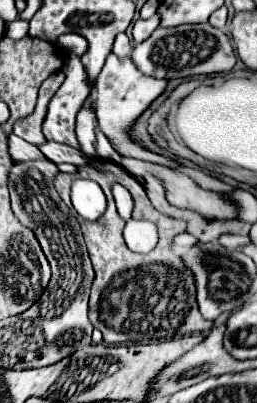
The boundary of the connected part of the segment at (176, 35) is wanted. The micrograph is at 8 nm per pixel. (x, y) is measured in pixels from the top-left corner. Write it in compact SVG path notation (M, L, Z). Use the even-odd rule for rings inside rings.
M198 23L198 25L178 25L170 29L158 27L146 41L134 47L132 61L142 73L150 77L182 79L182 77L230 71L236 63L236 55L228 37L220 29L212 27L210 23Z

